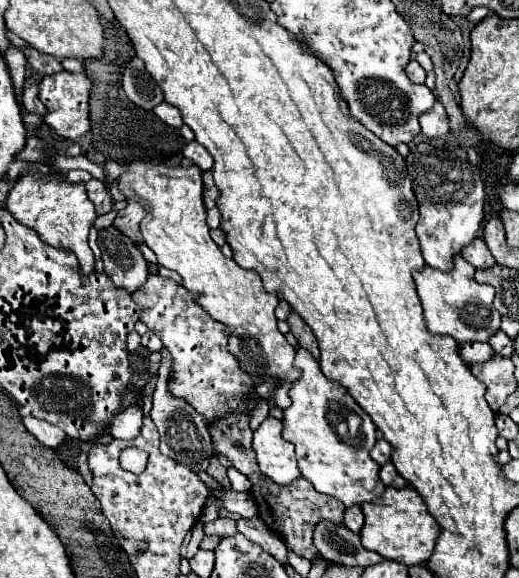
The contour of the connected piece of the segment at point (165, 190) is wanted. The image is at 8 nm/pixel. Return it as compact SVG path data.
M131 160L125 164L125 172L117 178L117 188L125 194L125 200L139 202L145 208L145 218L139 224L145 244L155 252L161 266L175 270L181 274L185 288L193 294L193 300L217 322L231 326L233 334L229 338L229 352L237 356L237 360L247 368L257 382L257 394L265 400L273 398L279 408L287 408L291 404L287 390L299 378L299 370L293 366L295 348L285 340L285 336L277 328L275 306L279 298L273 292L263 288L261 276L253 270L241 268L235 260L227 260L219 246L209 236L209 226L205 222L207 210L203 208L203 186L201 186L201 170L195 166L169 166L167 162L151 162L151 160Z

